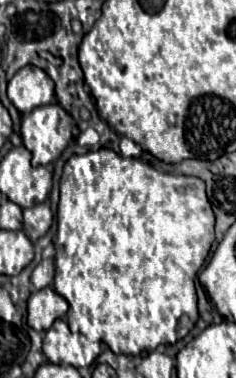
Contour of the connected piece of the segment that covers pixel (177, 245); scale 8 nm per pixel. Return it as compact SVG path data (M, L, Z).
M101 148L97 152L87 152L83 156L71 156L63 168L61 176L61 200L57 206L57 236L55 236L55 282L53 288L57 294L61 294L69 302L67 322L73 332L85 334L87 338L93 338L97 342L105 342L115 354L141 354L151 352L159 344L175 344L179 338L187 336L189 330L195 326L199 314L197 314L197 294L195 294L195 276L199 268L203 266L211 244L215 240L213 232L213 210L205 196L205 182L195 176L183 176L183 174L167 174L157 172L151 164L143 164L135 158L123 158L121 154Z

